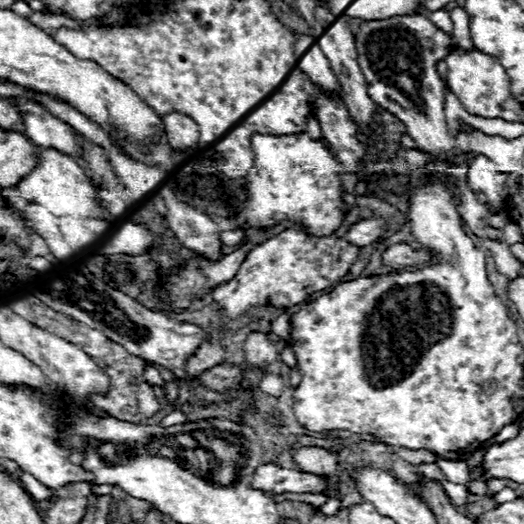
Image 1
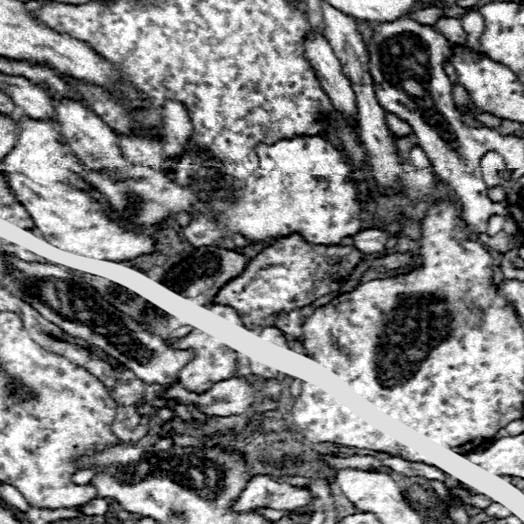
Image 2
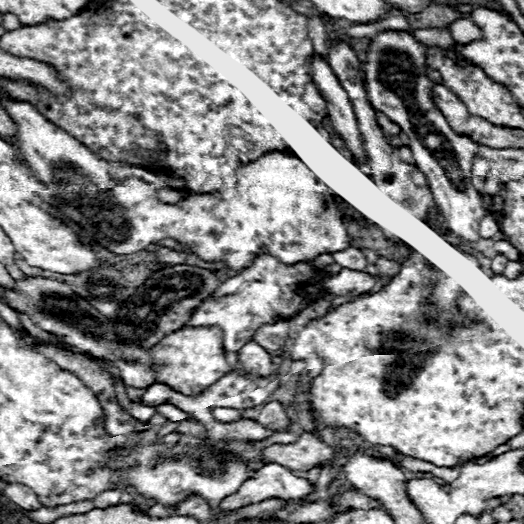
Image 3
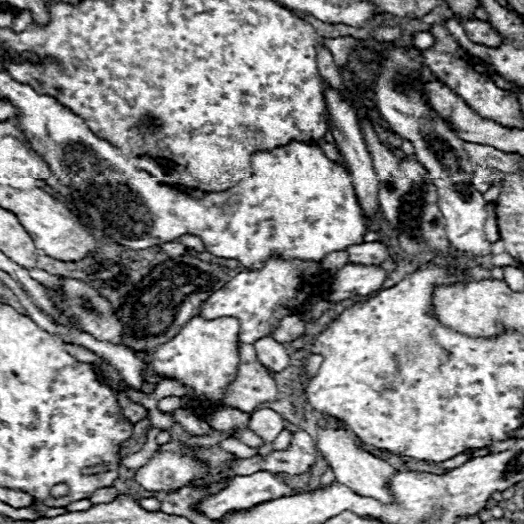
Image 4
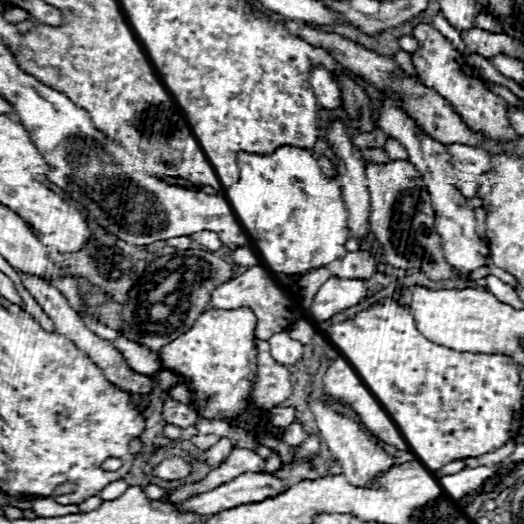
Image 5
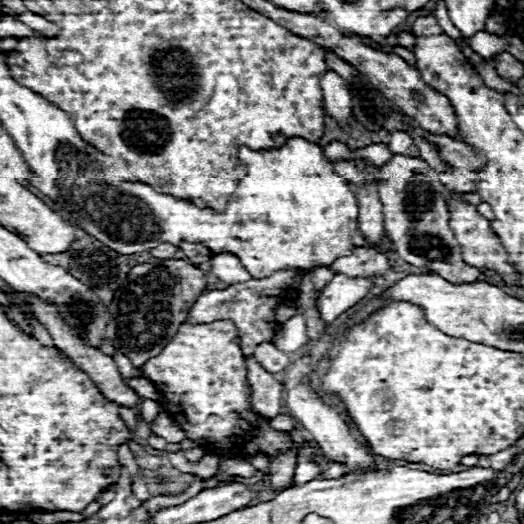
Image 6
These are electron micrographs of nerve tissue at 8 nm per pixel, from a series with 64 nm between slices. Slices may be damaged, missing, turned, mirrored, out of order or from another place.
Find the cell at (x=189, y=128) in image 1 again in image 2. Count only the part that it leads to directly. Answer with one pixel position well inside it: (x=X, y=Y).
(x=178, y=125)

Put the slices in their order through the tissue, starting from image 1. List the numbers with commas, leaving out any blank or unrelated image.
1, 2, 3, 4, 5, 6

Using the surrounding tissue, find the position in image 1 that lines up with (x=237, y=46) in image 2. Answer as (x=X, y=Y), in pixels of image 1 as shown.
(x=241, y=65)

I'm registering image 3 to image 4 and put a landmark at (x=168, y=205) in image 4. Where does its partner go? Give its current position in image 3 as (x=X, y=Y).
(x=154, y=212)

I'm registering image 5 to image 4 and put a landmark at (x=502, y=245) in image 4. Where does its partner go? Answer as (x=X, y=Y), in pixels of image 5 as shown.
(x=492, y=252)

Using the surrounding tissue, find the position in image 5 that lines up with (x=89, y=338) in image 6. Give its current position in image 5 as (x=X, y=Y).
(x=98, y=332)

